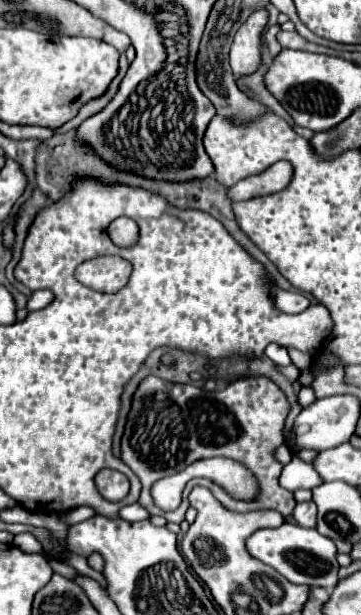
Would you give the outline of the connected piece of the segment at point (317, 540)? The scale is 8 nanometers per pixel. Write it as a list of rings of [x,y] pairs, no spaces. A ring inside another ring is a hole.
[[[283,523],[275,529],[259,529],[255,531],[247,543],[247,551],[251,557],[257,557],[265,565],[271,565],[275,571],[279,571],[287,581],[297,585],[317,585],[325,589],[333,589],[337,585],[339,577],[339,563],[335,559],[335,543],[329,537],[323,537],[317,529],[305,529],[295,523]]]

